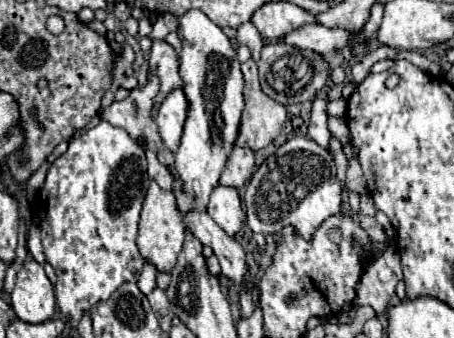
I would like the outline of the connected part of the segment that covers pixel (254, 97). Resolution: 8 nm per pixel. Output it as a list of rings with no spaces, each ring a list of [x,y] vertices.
[[[250,59],[242,63],[242,75],[244,75],[244,109],[234,147],[248,147],[252,151],[258,151],[278,137],[288,119],[288,113],[286,107],[274,103],[274,99],[262,93],[258,83],[256,61]]]

